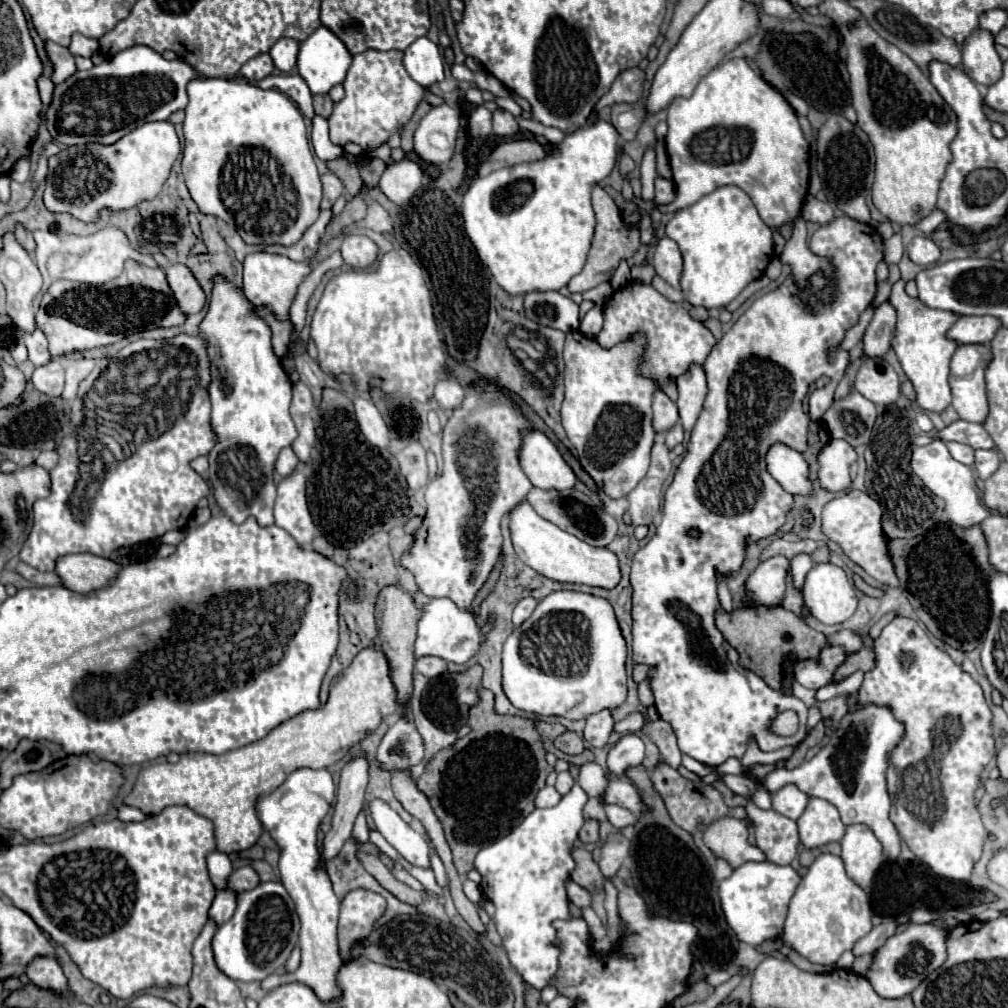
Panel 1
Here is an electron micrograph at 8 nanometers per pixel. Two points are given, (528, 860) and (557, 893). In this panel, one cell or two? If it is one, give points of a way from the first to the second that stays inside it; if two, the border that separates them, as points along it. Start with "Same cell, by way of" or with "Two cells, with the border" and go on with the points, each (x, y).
Same cell, by way of (528, 882), (558, 896)

